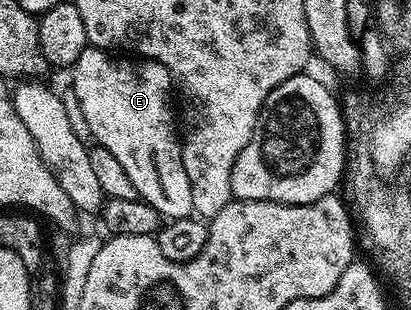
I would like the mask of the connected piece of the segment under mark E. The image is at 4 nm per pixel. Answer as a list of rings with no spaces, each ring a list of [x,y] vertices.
[[[87,46],[80,54],[80,58],[76,58],[72,75],[74,75],[74,96],[78,99],[78,108],[82,111],[82,120],[86,123],[86,128],[95,136],[97,147],[109,150],[117,160],[120,166],[124,166],[124,174],[128,174],[132,186],[136,186],[138,191],[138,199],[148,202],[156,211],[167,221],[183,220],[186,216],[194,216],[194,207],[192,206],[192,185],[188,182],[188,174],[184,171],[184,162],[182,161],[182,141],[180,139],[179,129],[176,127],[176,108],[170,105],[170,96],[172,100],[172,81],[168,70],[155,60],[145,58],[126,58],[130,60],[117,60],[117,55],[111,54],[109,51]]]

